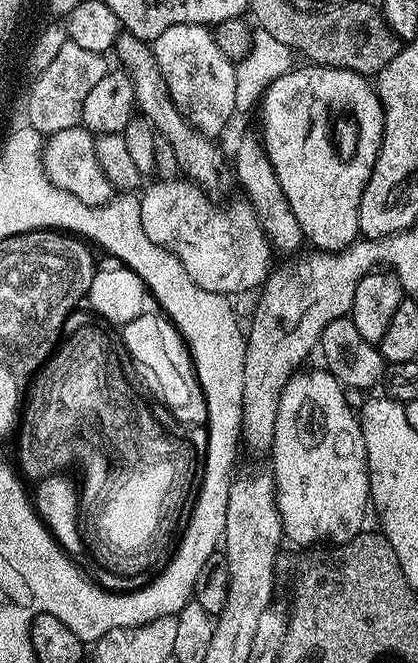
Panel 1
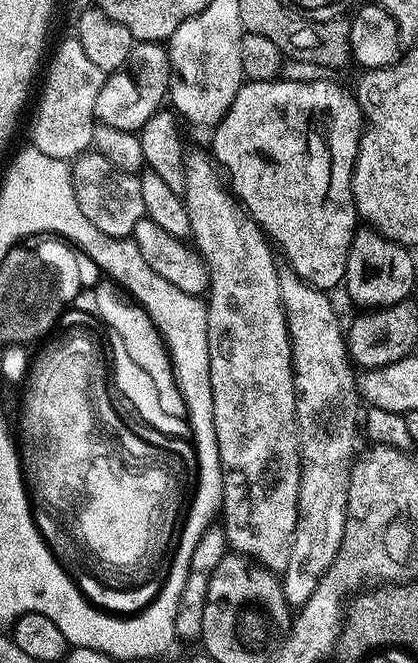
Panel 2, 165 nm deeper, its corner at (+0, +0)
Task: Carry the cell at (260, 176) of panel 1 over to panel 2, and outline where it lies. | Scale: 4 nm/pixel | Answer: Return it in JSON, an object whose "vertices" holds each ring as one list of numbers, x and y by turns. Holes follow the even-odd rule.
{"vertices":[[283,273,279,280,282,302,291,338,292,368,295,370,296,416,299,424,300,486,298,522,290,562,281,584,289,607,301,608,313,596,322,574,341,548,345,533,350,474,358,447,358,420,362,418,362,397,358,378,347,353,343,325,325,291,310,287,295,273]]}

